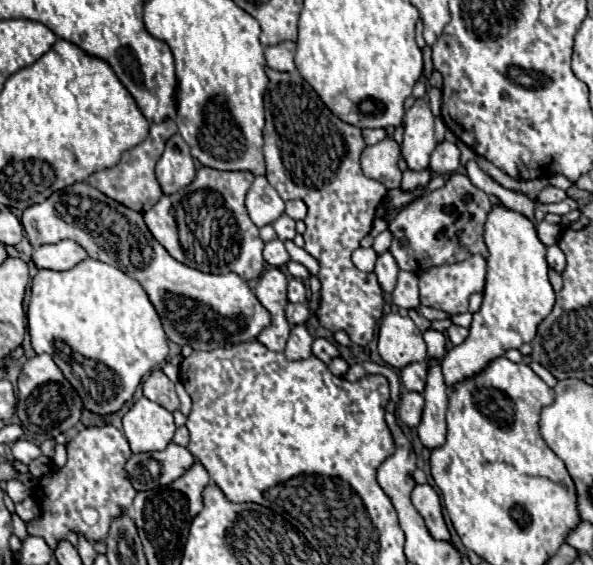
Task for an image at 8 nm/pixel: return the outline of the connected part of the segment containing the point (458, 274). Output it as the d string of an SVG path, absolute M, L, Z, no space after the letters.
M480 254L470 256L468 260L456 264L432 266L420 274L420 302L424 306L446 312L448 316L456 316L468 312L468 298L474 292L482 292L486 284L486 260Z

